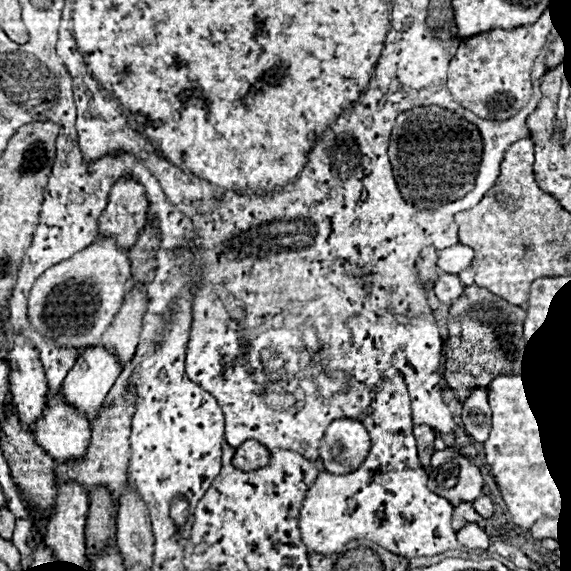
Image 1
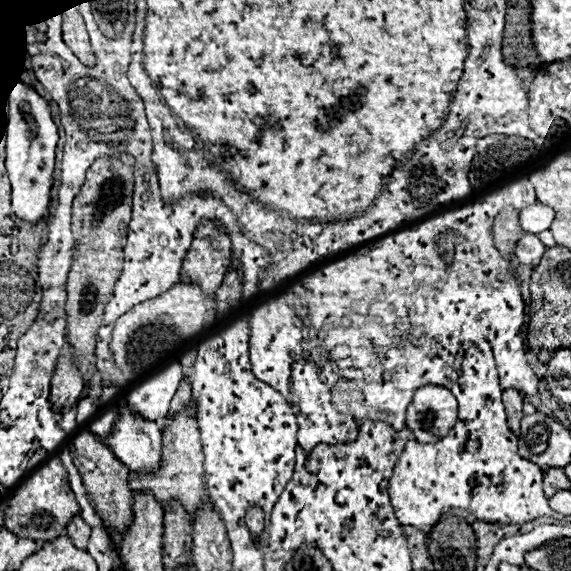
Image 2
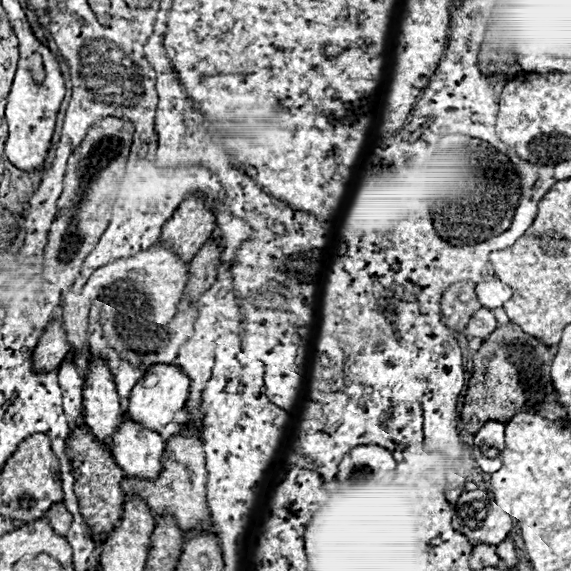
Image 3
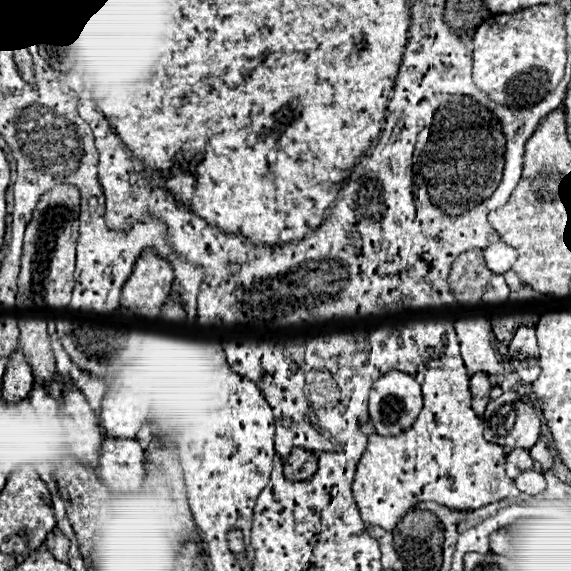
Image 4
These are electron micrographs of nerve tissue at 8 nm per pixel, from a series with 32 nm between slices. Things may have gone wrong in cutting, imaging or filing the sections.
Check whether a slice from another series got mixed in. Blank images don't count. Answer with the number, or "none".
none

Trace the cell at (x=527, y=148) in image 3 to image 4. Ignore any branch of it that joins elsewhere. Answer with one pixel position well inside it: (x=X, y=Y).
(x=508, y=48)

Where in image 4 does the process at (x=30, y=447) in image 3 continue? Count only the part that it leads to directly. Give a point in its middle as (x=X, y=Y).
(x=25, y=511)

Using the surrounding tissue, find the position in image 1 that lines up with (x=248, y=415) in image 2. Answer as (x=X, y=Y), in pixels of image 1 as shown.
(x=179, y=413)

